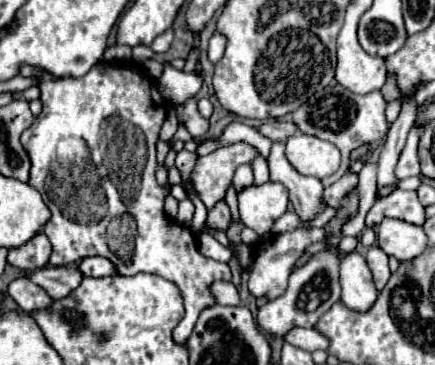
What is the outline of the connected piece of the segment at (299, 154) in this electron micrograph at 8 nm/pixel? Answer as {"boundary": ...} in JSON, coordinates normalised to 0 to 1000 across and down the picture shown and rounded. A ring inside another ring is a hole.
{"boundary":[[[678,364],[660,381],[655,425],[692,479],[715,479],[729,490],[766,479],[784,441],[779,408],[766,392],[697,364]]]}

